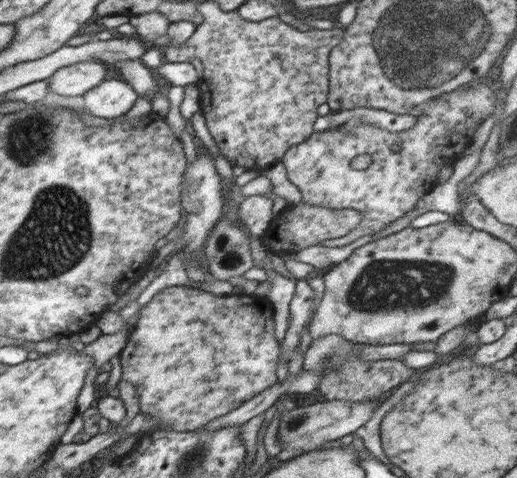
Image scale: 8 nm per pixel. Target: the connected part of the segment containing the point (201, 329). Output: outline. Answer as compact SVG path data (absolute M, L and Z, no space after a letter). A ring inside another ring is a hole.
M191 286L166 287L165 289L162 289L159 293L157 293L157 295L154 295L150 300L150 302L147 305L145 305L143 308L141 308L141 310L139 310L137 316L135 317L132 323L132 328L129 333L128 342L119 354L120 363L122 367L122 375L123 375L121 379L127 380L135 388L136 394L139 395L140 411L144 415L149 414L153 418L160 419L162 421L162 424L158 426L158 429L170 429L176 432L194 432L197 429L200 429L202 425L205 425L207 422L211 421L211 419L215 419L217 417L221 417L222 415L227 415L227 413L229 413L229 411L221 411L221 415L219 415L219 413L215 413L215 411L213 411L213 389L221 389L221 391L233 391L233 393L237 393L237 395L235 395L235 403L233 403L231 407L241 407L241 405L246 403L246 401L253 399L253 397L255 397L257 393L261 393L262 391L265 391L267 388L271 387L272 385L275 385L276 382L278 381L276 376L276 371L280 359L280 352L281 352L280 343L276 335L274 334L274 306L272 305L272 302L268 297L248 295L246 293L231 294L226 296L216 296L211 292L207 292L205 290L202 290L201 288L196 288ZM177 407L189 407L189 413L195 413L195 415L177 415L177 413L179 413L179 409L177 409Z

